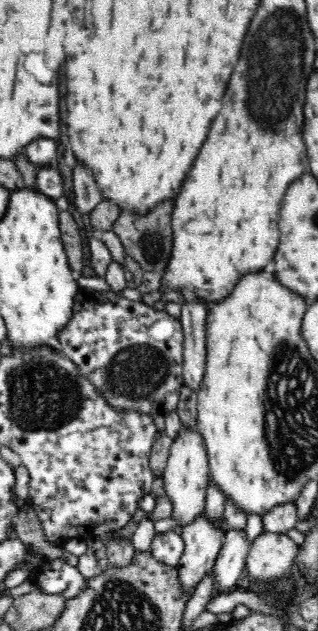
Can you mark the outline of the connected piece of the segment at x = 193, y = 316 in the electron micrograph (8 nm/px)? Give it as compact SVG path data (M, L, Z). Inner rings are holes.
M184 300L179 321L183 328L185 351L183 357L184 385L199 391L206 368L206 317L207 309L200 300Z

